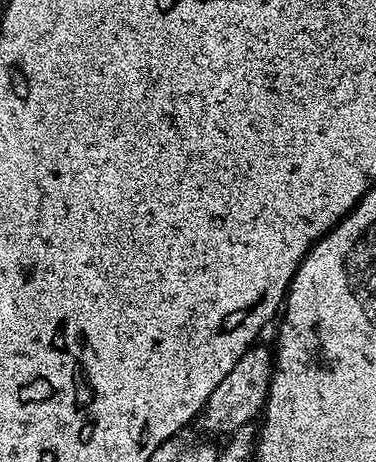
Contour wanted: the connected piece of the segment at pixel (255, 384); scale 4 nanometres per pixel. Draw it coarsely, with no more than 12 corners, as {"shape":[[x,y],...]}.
{"shape":[[252,346],[200,413],[225,438],[259,419],[275,353]]}

